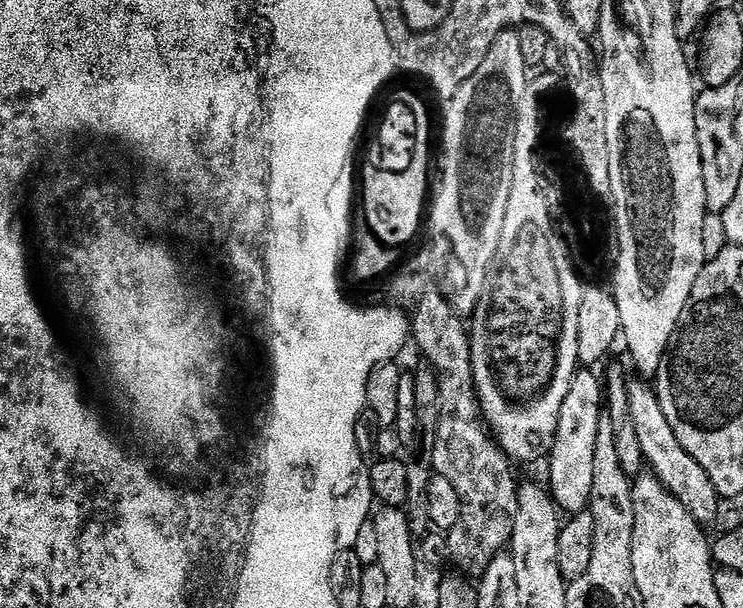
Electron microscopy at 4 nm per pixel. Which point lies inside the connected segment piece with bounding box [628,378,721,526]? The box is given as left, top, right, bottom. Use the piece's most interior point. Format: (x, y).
(683, 478)

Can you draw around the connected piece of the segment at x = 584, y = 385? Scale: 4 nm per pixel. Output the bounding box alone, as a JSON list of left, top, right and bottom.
[546,370,603,514]

